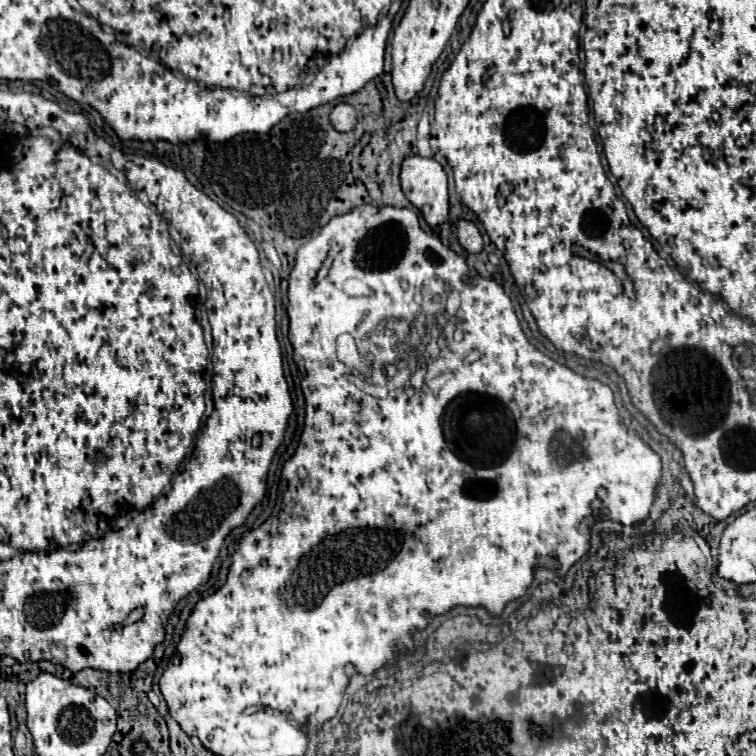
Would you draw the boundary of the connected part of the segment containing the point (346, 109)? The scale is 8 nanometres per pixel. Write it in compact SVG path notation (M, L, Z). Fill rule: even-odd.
M338 103L332 113L330 113L330 121L334 125L336 131L352 131L358 117L356 117L356 111L352 105L348 103Z

